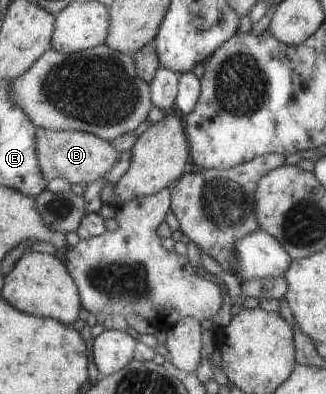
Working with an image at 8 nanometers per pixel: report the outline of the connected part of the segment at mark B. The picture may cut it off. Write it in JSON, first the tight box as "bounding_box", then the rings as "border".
{"bounding_box":[35,128,120,184],"border":[[[38,128],[35,131],[35,153],[38,154],[38,166],[46,178],[60,177],[70,184],[86,184],[97,181],[104,177],[120,161],[120,154],[106,139],[98,138],[87,132],[78,131],[53,131]]]}

